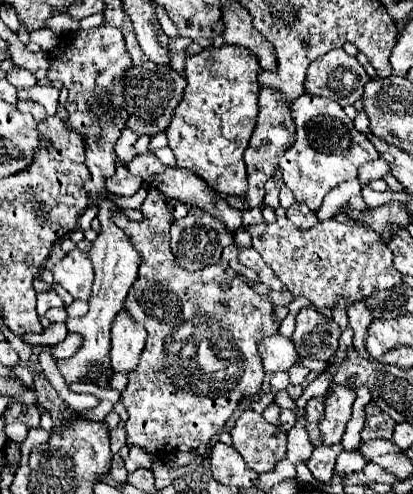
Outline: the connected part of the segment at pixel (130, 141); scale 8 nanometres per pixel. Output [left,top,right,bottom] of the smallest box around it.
[117,129,139,163]

